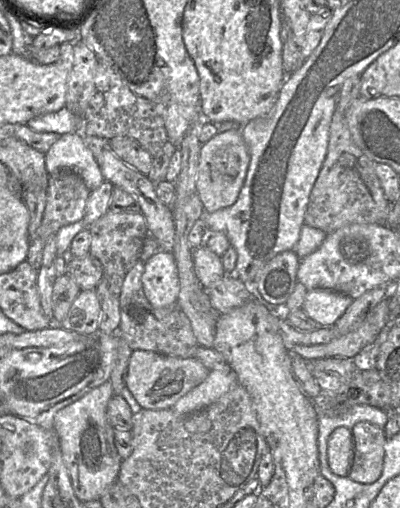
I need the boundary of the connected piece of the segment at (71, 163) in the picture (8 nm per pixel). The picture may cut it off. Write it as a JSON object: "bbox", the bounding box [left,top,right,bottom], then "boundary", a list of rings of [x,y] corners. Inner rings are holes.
{"bbox":[45,133,105,191],"boundary":[[[77,133],[60,135],[46,153],[45,162],[49,175],[60,169],[73,169],[90,191],[105,181],[92,151]]]}

